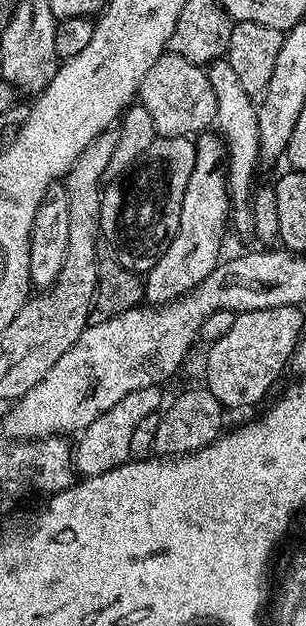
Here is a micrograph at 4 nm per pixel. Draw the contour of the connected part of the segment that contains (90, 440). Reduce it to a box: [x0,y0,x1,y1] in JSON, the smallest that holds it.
[72,386,163,478]

